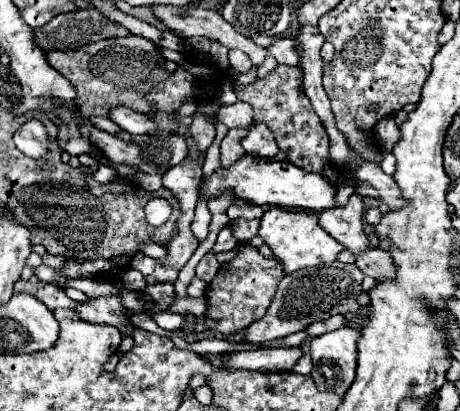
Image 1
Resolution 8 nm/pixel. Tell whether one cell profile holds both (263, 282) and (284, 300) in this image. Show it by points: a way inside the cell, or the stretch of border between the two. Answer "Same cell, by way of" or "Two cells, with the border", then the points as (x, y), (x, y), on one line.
Two cells, with the border (244, 330), (252, 322), (260, 320), (260, 318), (266, 315), (269, 305), (276, 295), (278, 286), (287, 273)

